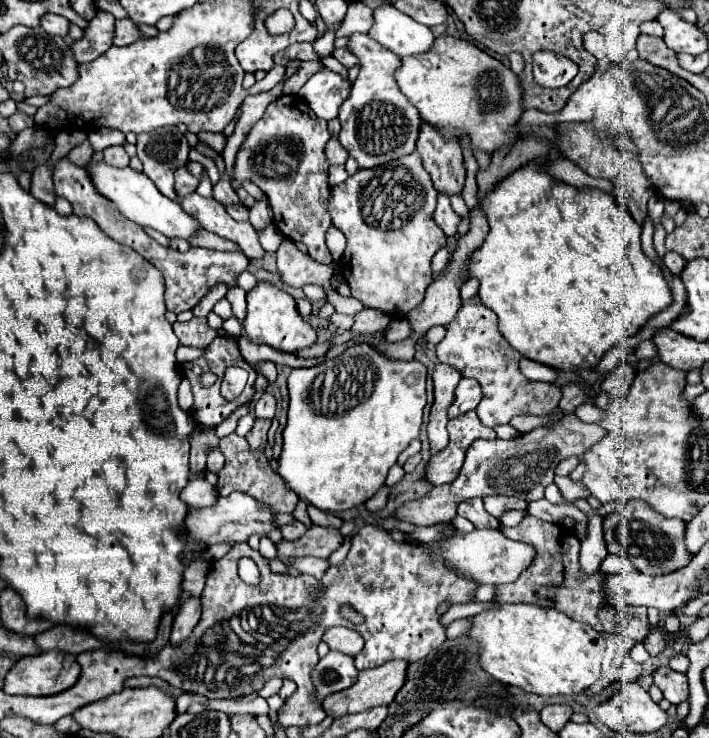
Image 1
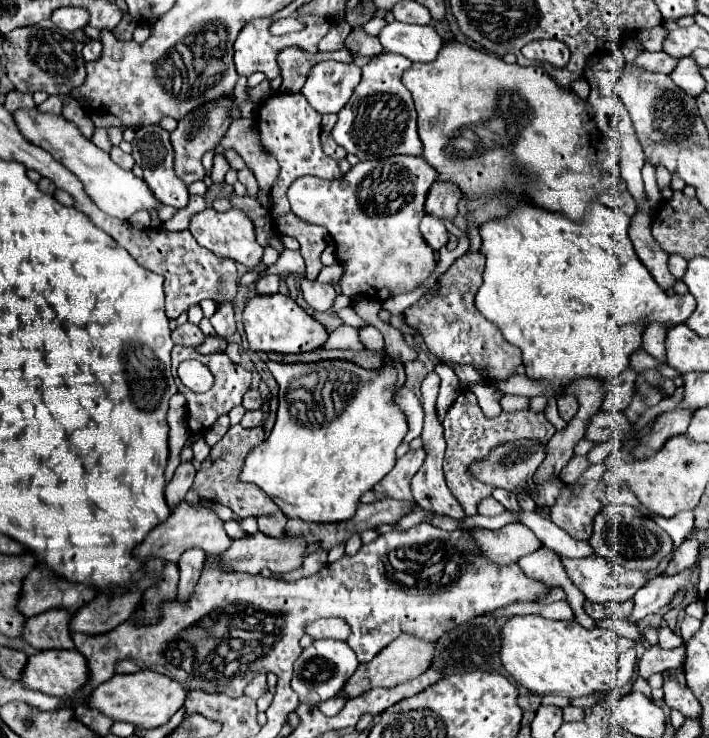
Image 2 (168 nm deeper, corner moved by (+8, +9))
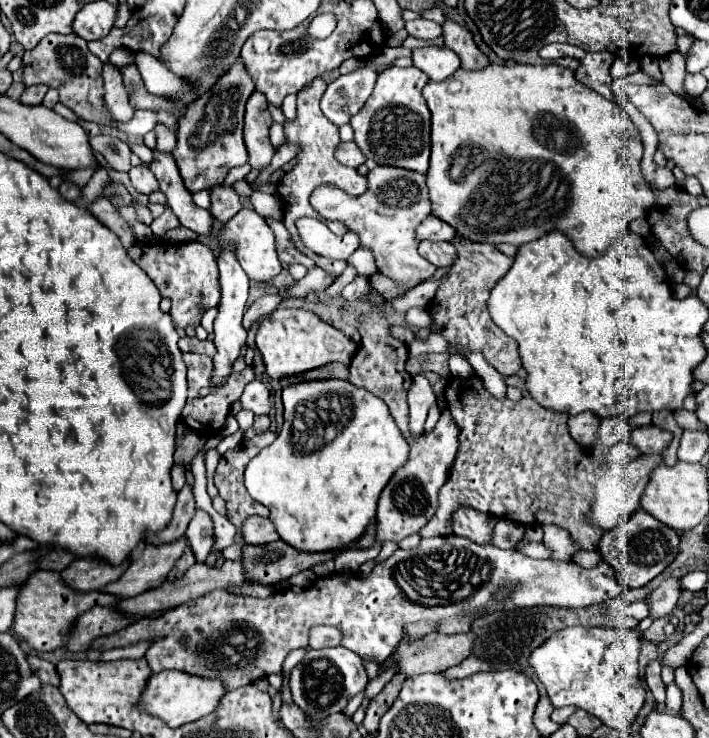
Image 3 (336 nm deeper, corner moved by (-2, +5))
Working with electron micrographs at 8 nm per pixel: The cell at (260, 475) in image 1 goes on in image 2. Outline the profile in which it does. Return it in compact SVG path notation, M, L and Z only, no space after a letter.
M241 425L229 427L225 437L211 449L209 457L203 461L201 469L195 475L195 489L197 489L199 497L207 499L211 503L219 503L219 505L229 507L239 519L257 517L257 515L269 515L269 513L279 511L279 507L261 489L257 489L257 485L241 483L237 479L237 473L241 471L243 461L249 455L249 451L253 447L257 447L259 443L263 443L263 441L265 441L265 435L263 435L261 427L255 427L255 429L245 429Z

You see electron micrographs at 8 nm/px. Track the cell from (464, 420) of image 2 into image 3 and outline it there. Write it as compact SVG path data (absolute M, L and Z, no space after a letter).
M477 375L469 379L453 377L445 397L461 431L459 451L449 481L439 491L437 513L419 531L421 537L451 535L453 509L469 505L521 525L559 525L571 533L579 549L595 551L605 531L589 521L589 513L595 501L595 481L603 475L603 467L569 437L569 415L541 407L533 399L521 399L519 403L495 401Z

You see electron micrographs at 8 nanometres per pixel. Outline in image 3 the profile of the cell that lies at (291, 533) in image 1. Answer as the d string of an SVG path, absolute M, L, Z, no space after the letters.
M249 517L243 523L241 535L245 539L245 543L251 545L267 545L269 541L277 541L279 535L275 533L275 525L269 517Z

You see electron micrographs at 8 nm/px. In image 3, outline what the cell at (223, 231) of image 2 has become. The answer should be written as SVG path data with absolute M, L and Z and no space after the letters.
M243 207L235 217L231 217L231 221L227 221L227 225L223 223L221 229L217 229L217 241L219 241L221 249L235 247L235 257L237 257L239 265L243 267L243 271L249 275L249 279L269 281L281 273L281 263L275 253L273 233L267 227L265 219L255 209Z

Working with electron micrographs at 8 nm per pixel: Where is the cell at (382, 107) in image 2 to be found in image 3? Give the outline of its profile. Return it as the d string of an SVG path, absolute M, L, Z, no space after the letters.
M389 67L379 73L375 89L371 97L367 99L367 105L351 119L351 127L355 129L355 143L361 149L361 153L369 159L373 159L377 165L393 165L403 167L419 173L427 173L429 169L429 109L421 95L421 89L429 77L417 69L411 67Z

